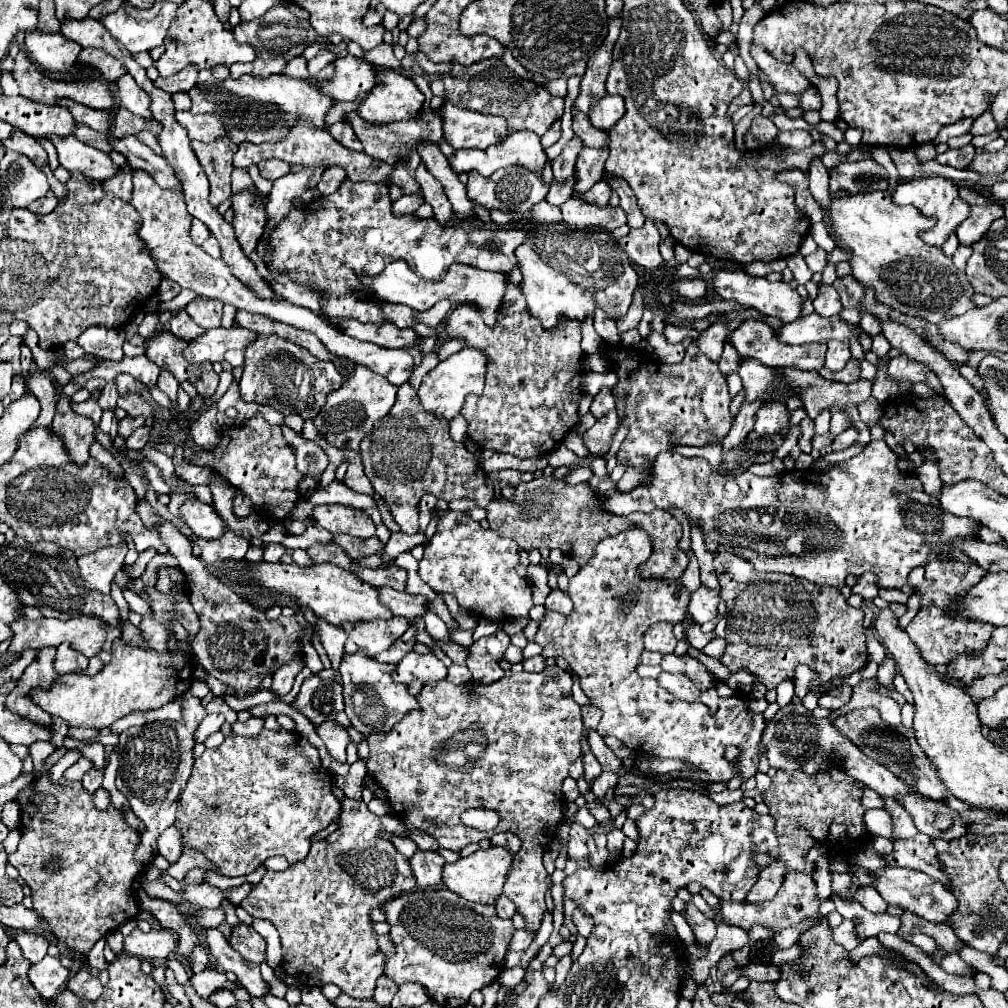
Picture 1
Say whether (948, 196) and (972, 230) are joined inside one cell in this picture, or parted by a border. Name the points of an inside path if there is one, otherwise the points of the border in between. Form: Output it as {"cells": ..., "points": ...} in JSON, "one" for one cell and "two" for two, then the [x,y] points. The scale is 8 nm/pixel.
{"cells":"two","points":[[955,232],[956,229],[969,217],[970,214],[970,206],[959,196],[960,185]]}

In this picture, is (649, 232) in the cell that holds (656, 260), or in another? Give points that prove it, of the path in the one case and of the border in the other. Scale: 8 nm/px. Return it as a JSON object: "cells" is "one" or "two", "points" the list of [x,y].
{"cells":"one","points":[[643,245]]}

